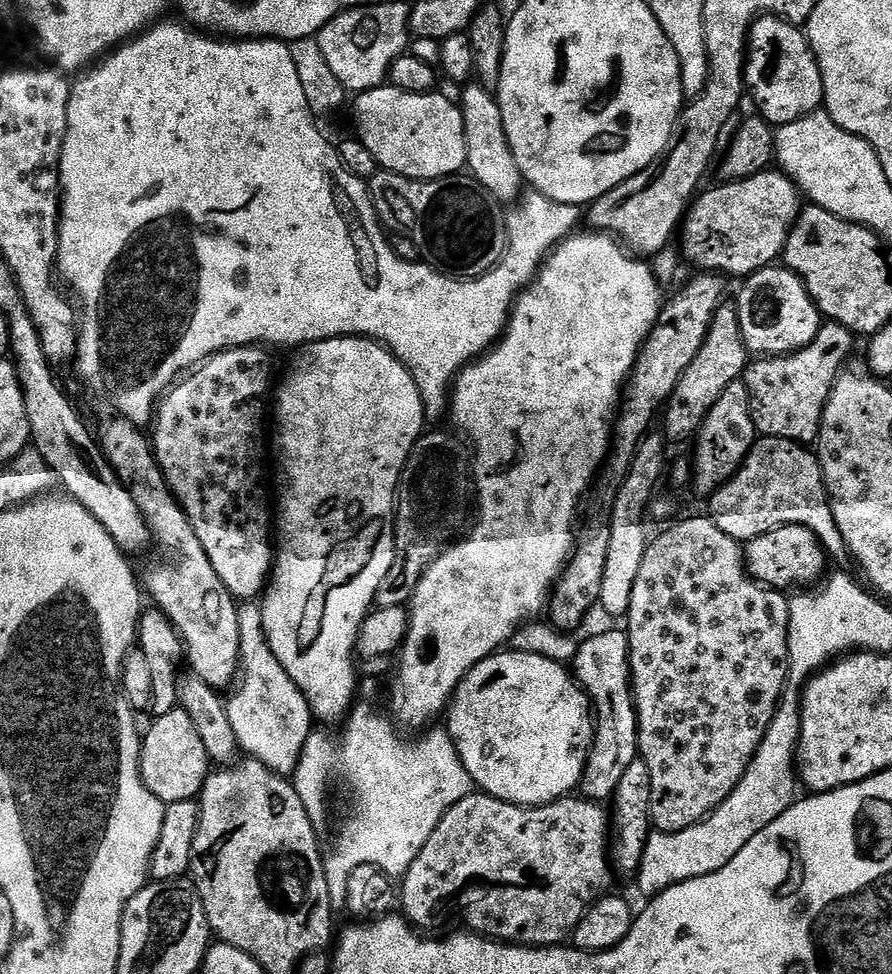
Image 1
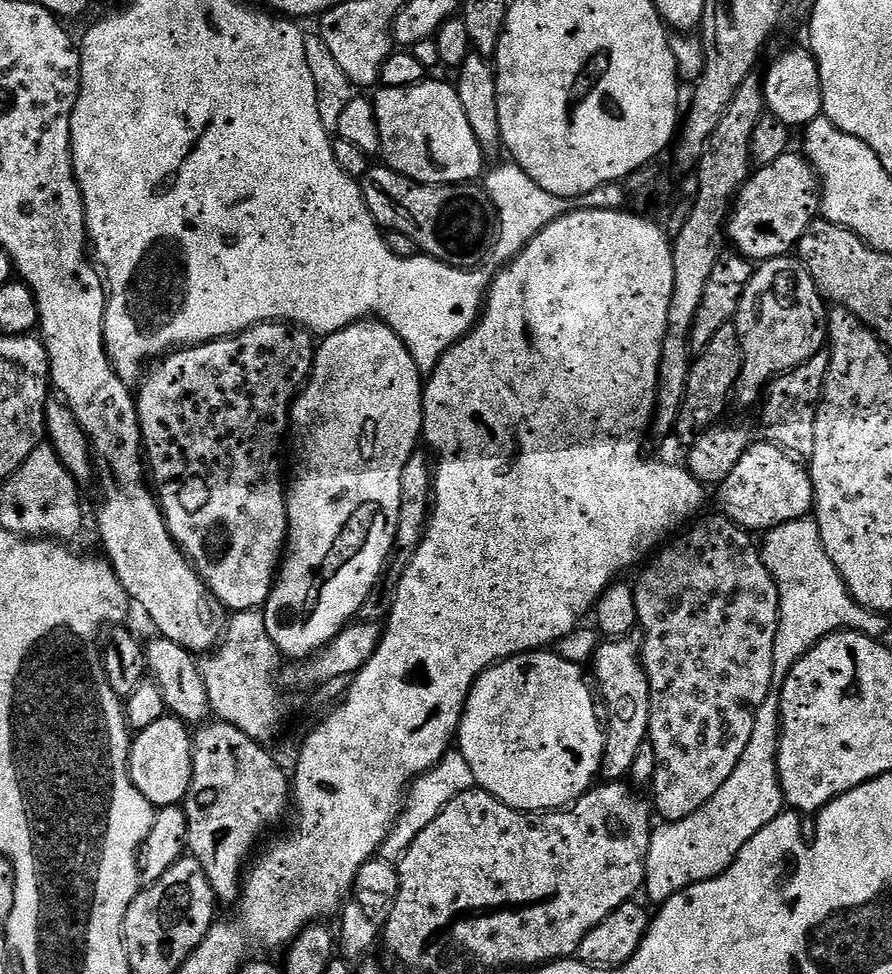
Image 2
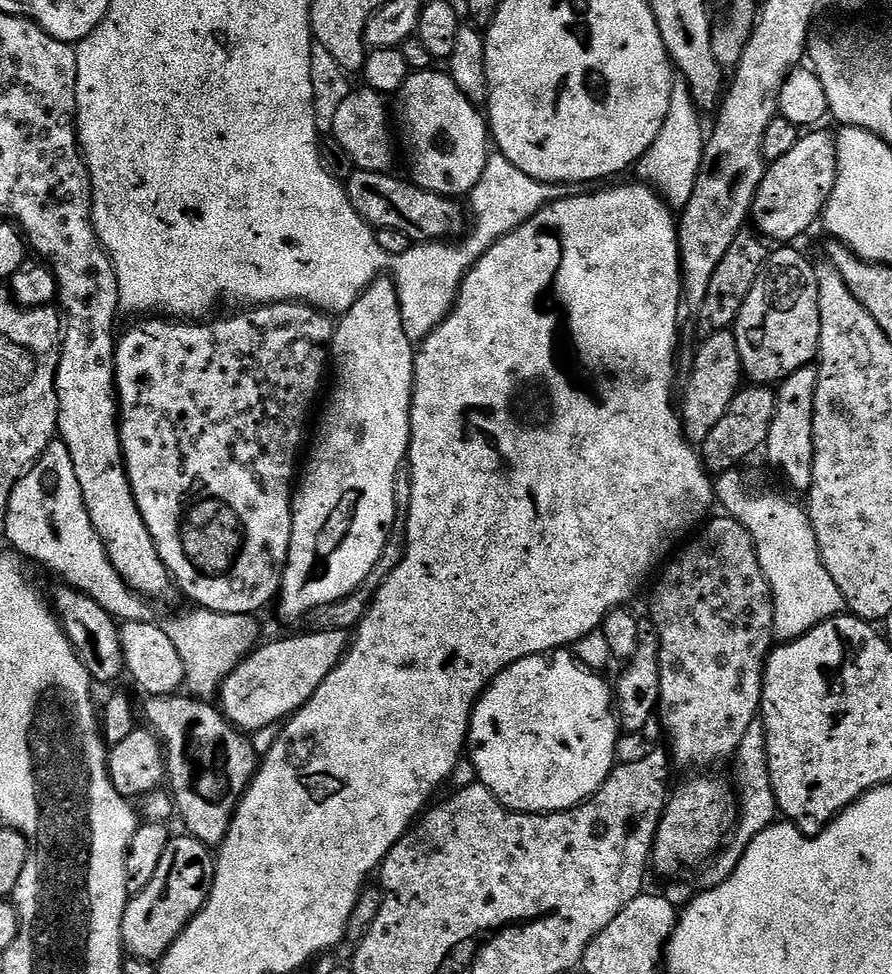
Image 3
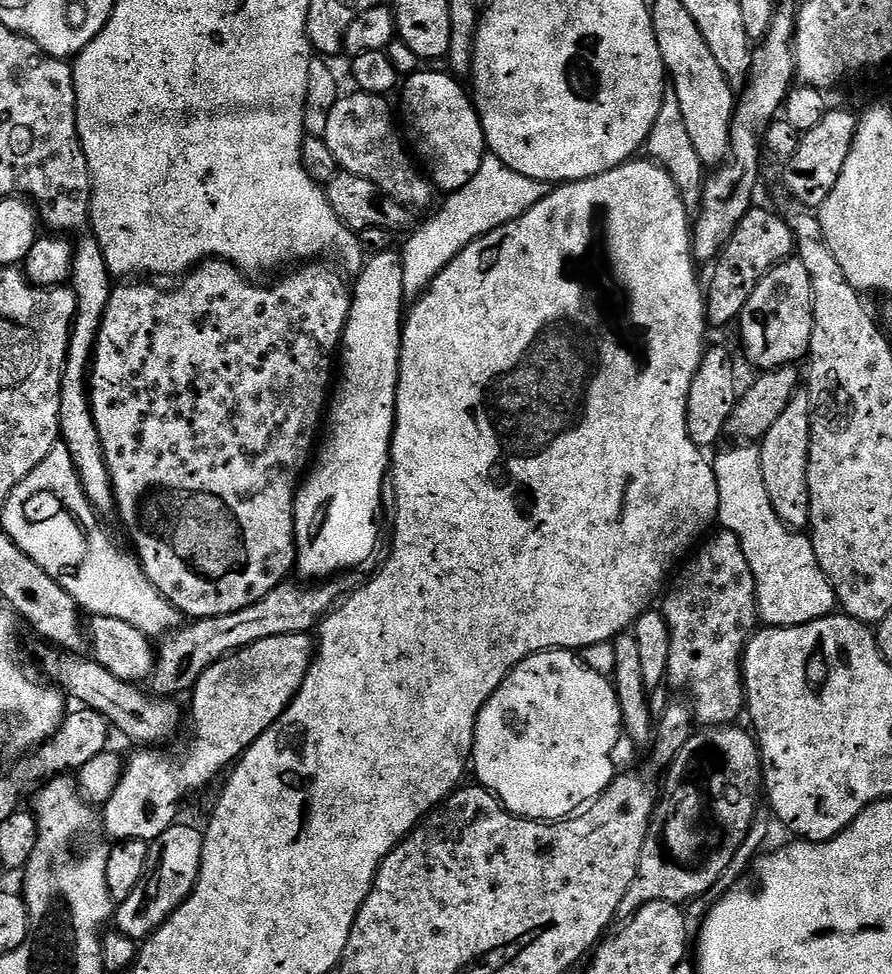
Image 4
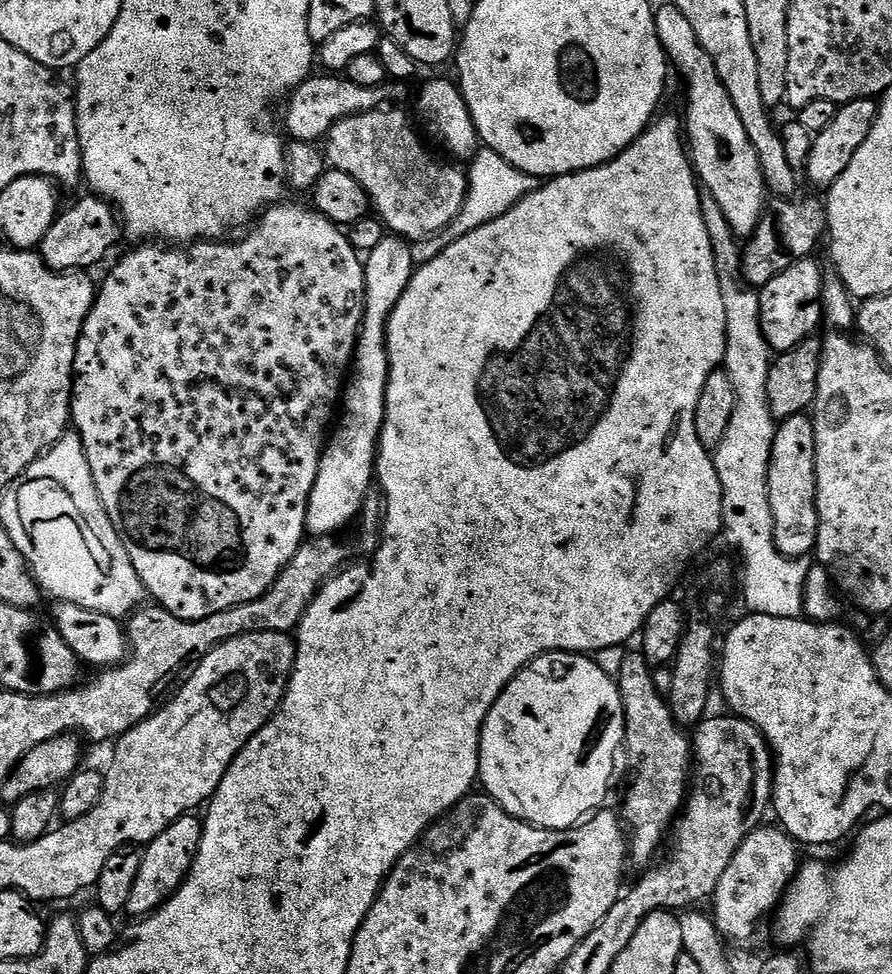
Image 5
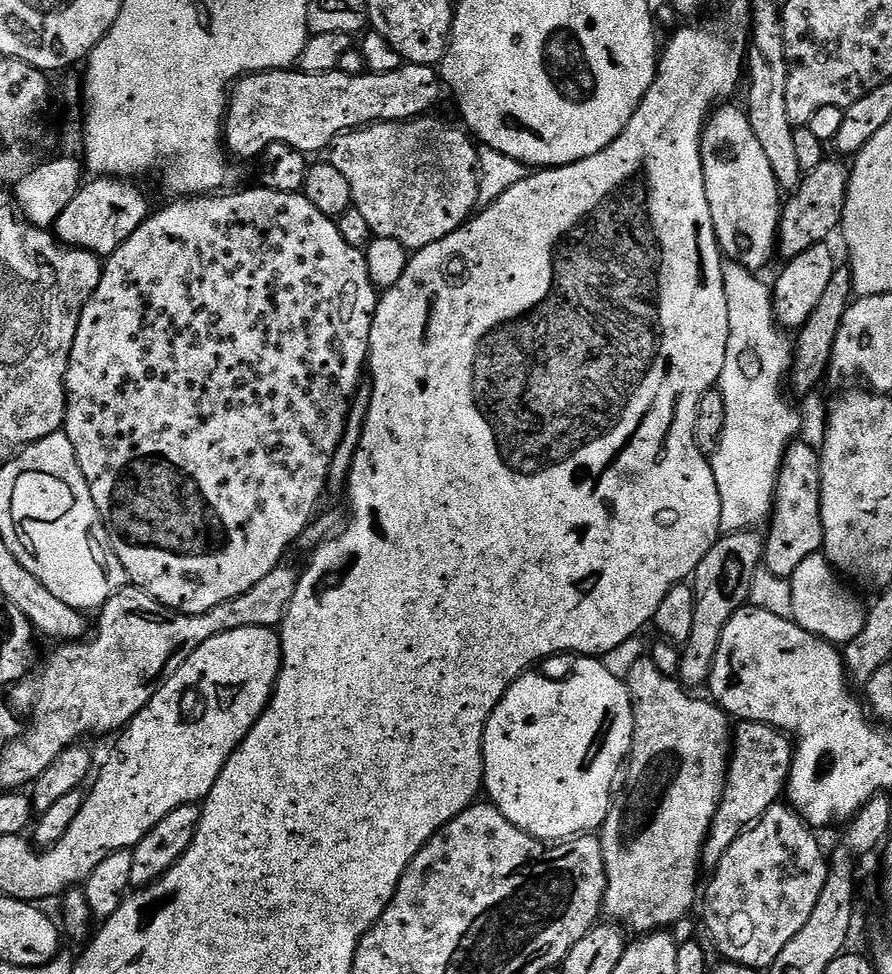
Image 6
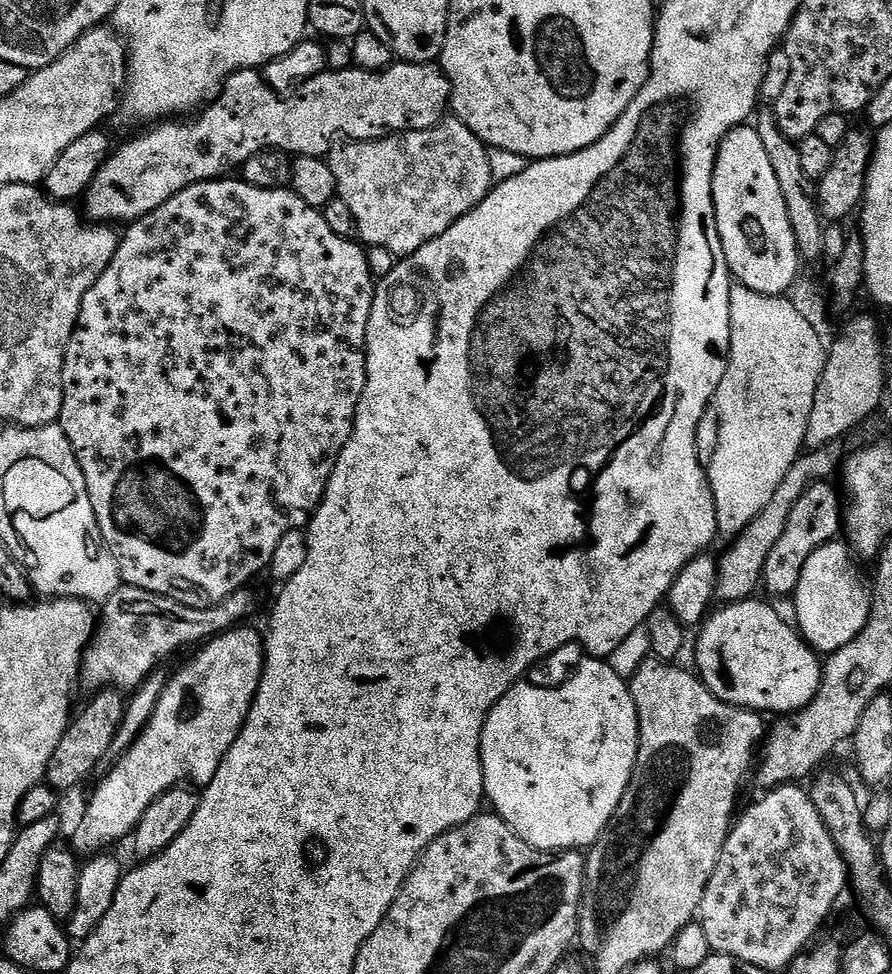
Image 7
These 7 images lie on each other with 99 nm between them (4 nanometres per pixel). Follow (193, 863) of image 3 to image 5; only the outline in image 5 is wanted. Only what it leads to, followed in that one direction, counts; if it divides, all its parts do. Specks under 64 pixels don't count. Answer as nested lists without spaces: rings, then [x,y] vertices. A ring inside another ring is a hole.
[[[189,814],[170,822],[170,826],[166,826],[166,830],[162,830],[162,834],[158,834],[158,838],[154,838],[148,843],[143,849],[142,866],[138,866],[138,878],[134,878],[134,890],[130,890],[130,902],[126,909],[127,915],[132,915],[132,918],[149,916],[151,912],[158,911],[180,889],[182,882],[192,871],[192,864],[196,860],[203,833],[204,826],[201,817],[196,814]]]

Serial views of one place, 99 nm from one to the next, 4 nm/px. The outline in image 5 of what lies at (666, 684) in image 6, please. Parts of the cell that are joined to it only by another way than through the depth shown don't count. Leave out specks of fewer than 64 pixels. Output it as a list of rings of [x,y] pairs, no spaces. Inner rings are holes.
[[[632,650],[626,662],[622,662],[622,670],[614,678],[620,688],[624,707],[622,748],[625,753],[628,751],[628,768],[632,771],[632,785],[624,800],[622,819],[630,833],[631,863],[643,866],[651,865],[657,859],[656,851],[660,843],[663,840],[665,843],[686,803],[690,777],[694,771],[694,753],[689,733],[681,728],[672,715],[665,696],[654,688],[653,671],[653,665],[644,657],[643,651]]]

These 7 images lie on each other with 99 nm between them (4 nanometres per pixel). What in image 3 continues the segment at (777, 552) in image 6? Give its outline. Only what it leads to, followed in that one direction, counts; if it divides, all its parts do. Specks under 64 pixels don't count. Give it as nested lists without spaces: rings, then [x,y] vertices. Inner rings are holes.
[[[809,366],[794,370],[775,389],[776,409],[774,422],[770,422],[770,434],[762,449],[768,455],[772,468],[800,494],[806,494],[812,488],[814,474],[814,390],[816,389],[816,370]]]

